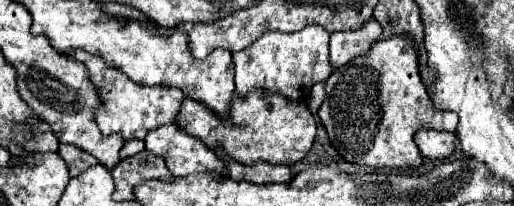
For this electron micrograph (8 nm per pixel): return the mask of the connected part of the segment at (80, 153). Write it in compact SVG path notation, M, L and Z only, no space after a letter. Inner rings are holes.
M60 144L60 150L58 154L64 158L64 162L68 164L70 168L70 176L78 176L82 174L86 168L94 166L98 160L90 154L86 154L84 150L76 148L76 146L70 146L70 144Z

